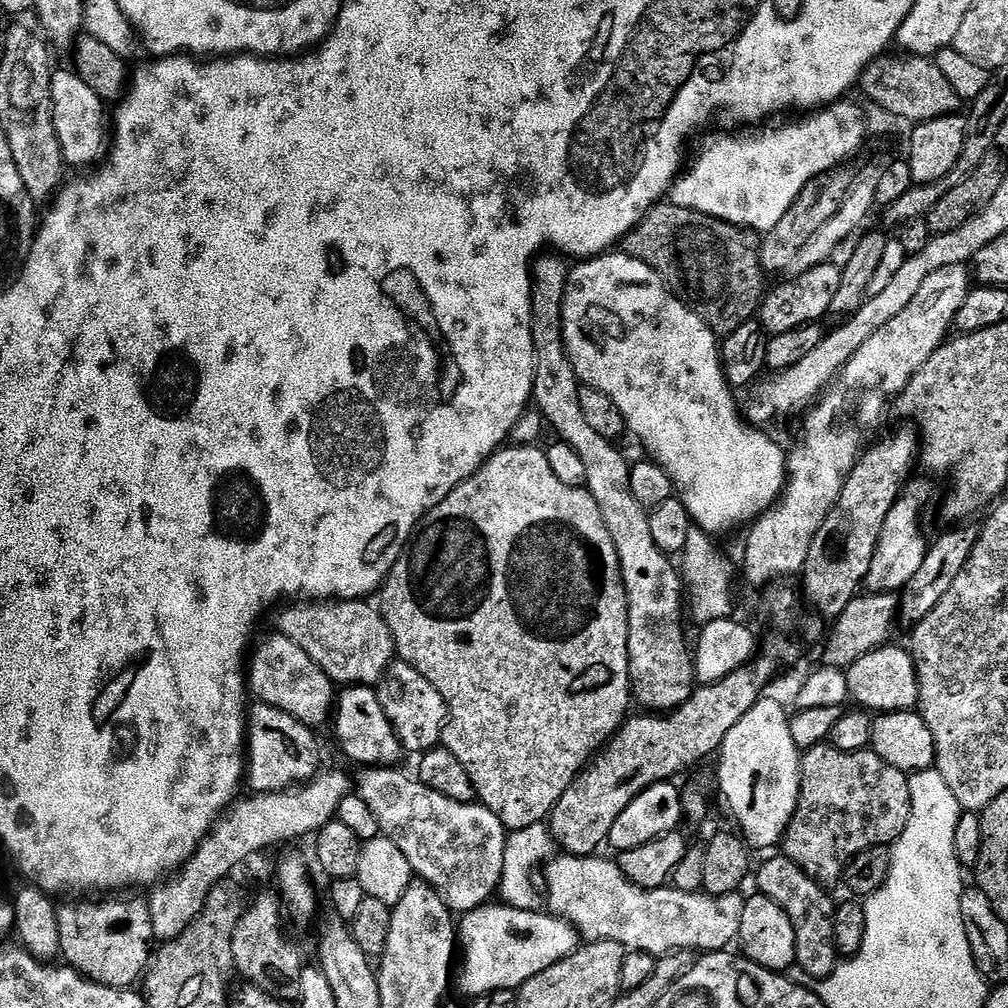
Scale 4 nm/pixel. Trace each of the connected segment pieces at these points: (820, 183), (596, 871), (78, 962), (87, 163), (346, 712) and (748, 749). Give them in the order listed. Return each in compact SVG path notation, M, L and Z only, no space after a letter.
M841 166L835 172L827 172L825 176L807 184L794 206L782 218L782 222L778 222L778 226L774 226L774 230L767 232L759 241L760 264L765 273L784 274L790 262L794 262L795 256L802 250L802 246L806 246L806 241L813 237L818 229L826 226L826 222L830 222L834 214L838 214L849 188L852 187L853 177L850 174L848 176L848 170L847 167Z
M560 854L547 866L544 876L548 879L547 911L551 915L567 920L574 925L585 941L613 940L623 944L625 949L645 952L654 957L668 955L669 952L703 950L705 953L718 952L729 947L728 936L738 932L738 904L732 898L713 898L703 891L683 892L671 886L662 888L639 888L631 884L622 874L615 859L603 860L603 855L570 856Z
M108 894L103 898L77 900L80 900L77 904L61 903L56 909L60 931L60 956L63 963L69 968L75 968L95 984L111 988L132 988L135 980L139 976L141 979L147 973L154 956L154 926L150 922L150 906L147 899L140 894Z
M72 70L53 71L49 90L52 95L54 130L57 131L65 165L69 169L95 169L110 151L110 132L104 129L106 101L94 94L94 90L90 90L90 86L86 86L86 82L82 82L82 78Z
M348 686L339 693L334 704L334 724L336 720L336 740L340 748L360 766L396 766L402 753L402 745L396 737L390 718L380 705L377 689L372 686Z
M761 697L754 706L747 711L746 717L728 733L723 740L723 746L718 754L718 784L722 790L728 806L736 818L743 839L753 848L772 848L783 841L793 814L799 811L800 803L800 761L802 754L794 742L791 717L781 702Z

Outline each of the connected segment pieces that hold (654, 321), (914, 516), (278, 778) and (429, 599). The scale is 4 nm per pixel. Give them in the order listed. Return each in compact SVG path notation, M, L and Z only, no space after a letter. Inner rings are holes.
M612 250L607 254L602 256L594 256L585 259L583 262L571 269L568 274L568 285L565 287L565 302L564 302L564 344L568 349L568 356L570 362L573 364L573 368L576 371L577 378L581 385L593 388L594 390L602 390L602 394L606 394L614 402L614 406L618 406L618 410L622 410L624 415L624 422L629 433L633 432L646 447L652 451L651 459L655 463L659 464L661 467L668 472L670 479L673 482L675 491L678 493L678 499L681 504L684 505L689 514L691 514L694 524L701 528L704 532L709 534L717 534L716 532L728 532L731 530L735 524L740 524L743 520L748 520L747 522L755 521L757 518L764 515L768 511L769 507L776 503L780 499L783 491L784 485L788 479L788 461L786 459L785 449L780 449L770 437L767 436L767 431L761 430L759 427L753 426L746 422L745 417L736 409L736 400L732 397L733 389L730 387L727 378L724 376L724 365L721 363L721 345L718 343L718 337L715 332L712 331L708 326L707 320L703 319L699 312L693 310L675 291L670 290L669 285L666 283L664 277L660 276L656 271L650 266L646 266L646 262L638 262L632 256L627 256L622 250Z
M913 479L901 492L896 505L890 510L886 522L882 526L882 534L878 538L878 546L874 552L874 562L870 562L870 570L866 581L869 593L899 593L918 574L922 562L926 562L930 549L930 540L924 537L924 528L920 525L920 515L924 507L932 500L932 484L928 480Z
M257 703L246 728L246 784L253 793L286 792L303 786L321 771L317 733L290 714Z
M505 446L500 451L495 452L493 456L488 457L488 461L475 474L470 478L466 478L466 482L462 482L437 508L433 508L424 517L418 531L415 533L414 539L411 541L410 556L411 552L412 561L409 562L408 569L405 572L397 571L394 576L394 580L400 583L400 596L396 596L394 589L388 589L384 594L382 611L384 621L386 621L392 631L399 659L403 663L414 666L418 670L418 674L422 674L422 678L429 680L434 686L434 690L438 690L438 694L442 694L442 698L446 702L449 717L448 723L444 726L442 747L450 754L454 754L454 758L458 758L458 762L462 762L462 766L466 766L466 774L470 774L470 778L474 782L479 803L485 804L494 814L498 814L505 829L518 831L522 830L523 827L532 826L534 823L547 821L552 815L553 806L559 802L562 794L566 794L566 790L574 783L576 777L585 771L589 761L620 731L626 717L629 715L628 707L634 704L632 667L628 657L628 587L624 584L624 571L620 568L618 550L614 546L614 538L610 538L610 530L602 518L602 510L594 502L594 498L588 492L587 487L571 488L566 486L566 482L558 480L556 475L550 470L548 454L543 447Z

